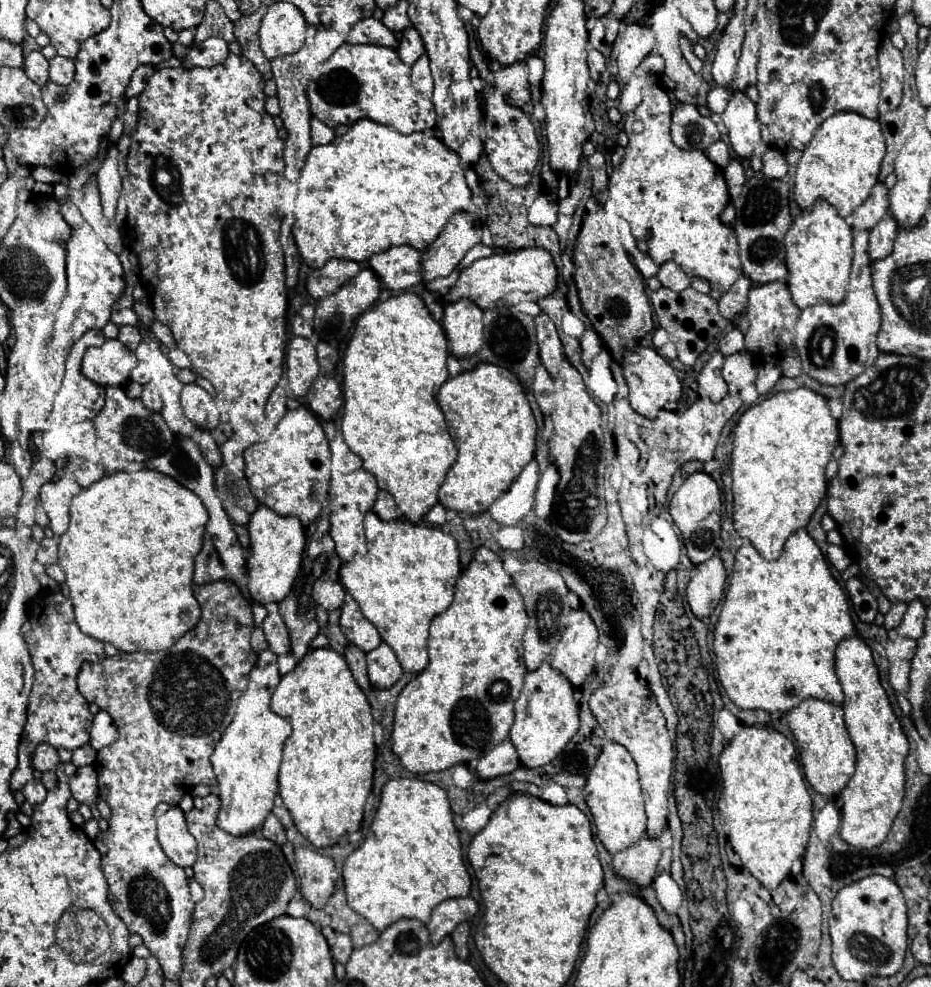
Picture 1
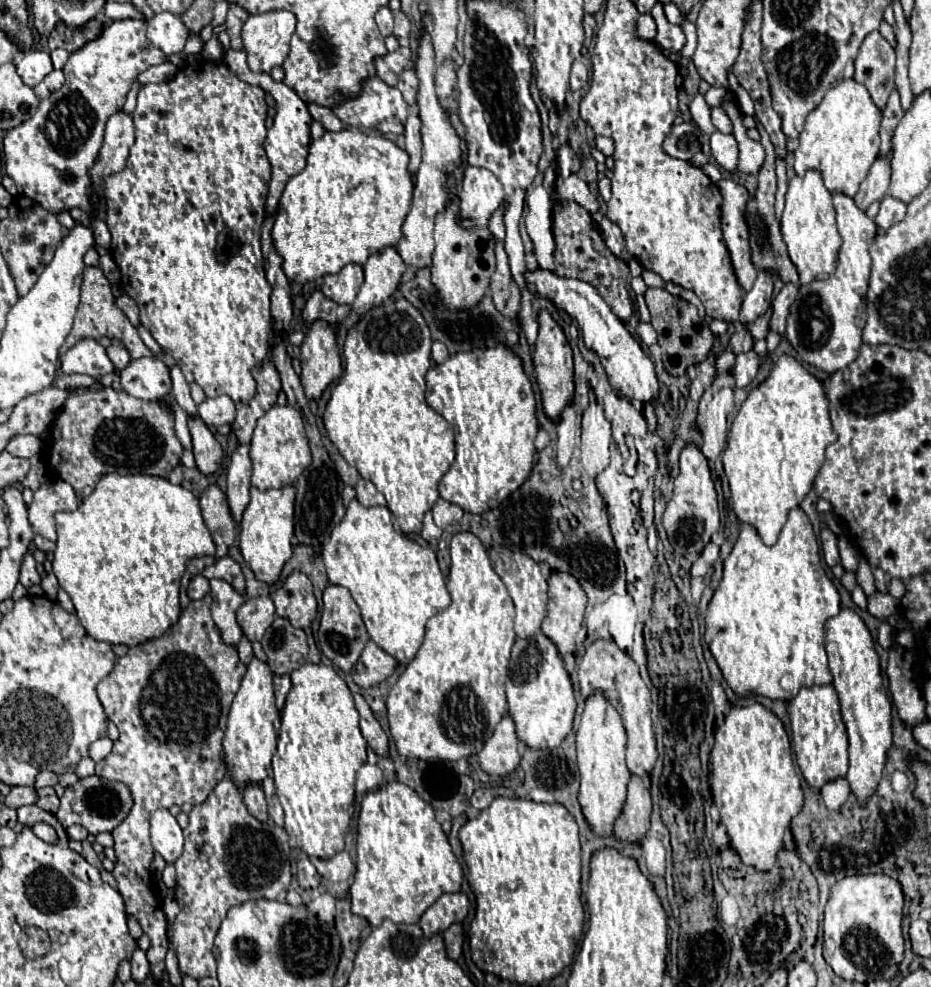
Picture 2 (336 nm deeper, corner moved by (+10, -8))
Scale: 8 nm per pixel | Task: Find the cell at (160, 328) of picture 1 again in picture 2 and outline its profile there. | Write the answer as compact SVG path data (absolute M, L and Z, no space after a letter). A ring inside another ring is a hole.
M179 366L171 368L171 378L173 378L173 396L177 404L187 412L187 416L197 416L197 406L189 396L189 382L185 380Z

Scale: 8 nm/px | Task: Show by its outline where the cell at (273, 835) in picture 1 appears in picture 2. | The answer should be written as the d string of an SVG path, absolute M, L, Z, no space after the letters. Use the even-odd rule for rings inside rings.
M245 784L243 786L243 800L245 800L245 806L247 810L259 820L259 822L267 822L267 804L265 804L265 794L263 794L263 788L259 784Z

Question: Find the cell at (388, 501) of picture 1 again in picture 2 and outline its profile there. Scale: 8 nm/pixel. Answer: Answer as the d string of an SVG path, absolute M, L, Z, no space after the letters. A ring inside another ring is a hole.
M359 478L355 490L357 490L357 500L363 506L385 506L385 496L375 488L373 482Z

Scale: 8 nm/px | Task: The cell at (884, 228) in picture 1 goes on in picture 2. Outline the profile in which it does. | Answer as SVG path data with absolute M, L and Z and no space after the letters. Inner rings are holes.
M885 196L881 200L881 208L879 208L879 214L875 218L875 224L879 228L887 230L891 224L897 224L899 220L903 220L905 212L907 212L907 204L905 202L901 202L901 200L893 198L893 196Z

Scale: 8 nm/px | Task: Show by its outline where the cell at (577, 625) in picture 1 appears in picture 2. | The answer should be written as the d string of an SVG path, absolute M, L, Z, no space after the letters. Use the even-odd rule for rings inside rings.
M551 572L547 616L541 632L555 642L561 654L575 652L575 634L581 628L587 596L577 578L569 572Z

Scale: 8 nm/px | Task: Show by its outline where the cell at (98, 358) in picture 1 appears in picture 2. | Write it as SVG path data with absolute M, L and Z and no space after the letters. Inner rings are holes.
M83 338L61 356L61 370L65 374L87 374L99 378L115 368L107 358L105 348L97 340Z

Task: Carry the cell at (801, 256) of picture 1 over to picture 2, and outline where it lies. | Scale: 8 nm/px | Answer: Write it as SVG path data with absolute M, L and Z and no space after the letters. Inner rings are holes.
M807 170L805 176L793 176L787 182L785 212L781 218L781 234L789 256L799 270L801 284L809 284L815 276L827 276L835 268L835 252L839 252L839 232L835 224L835 208L831 192L825 188L819 170Z

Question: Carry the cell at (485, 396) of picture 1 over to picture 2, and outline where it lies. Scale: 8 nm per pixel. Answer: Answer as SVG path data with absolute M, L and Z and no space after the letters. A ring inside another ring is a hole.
M497 344L493 348L475 348L469 352L451 354L445 362L435 364L425 374L427 382L427 404L437 410L455 430L455 460L441 478L439 494L441 498L461 506L467 512L483 514L491 506L501 504L511 496L531 474L533 456L535 456L535 436L539 430L535 394L529 376L523 370L521 358L507 348Z

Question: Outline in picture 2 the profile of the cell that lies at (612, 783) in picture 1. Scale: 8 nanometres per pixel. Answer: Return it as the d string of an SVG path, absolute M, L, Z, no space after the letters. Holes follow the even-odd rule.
M595 690L587 698L581 724L577 728L577 764L581 772L579 804L597 836L607 836L613 832L619 808L623 808L623 800L627 796L627 784L631 772L625 764L625 748L627 748L627 734L623 728L621 714L605 698L603 690Z

